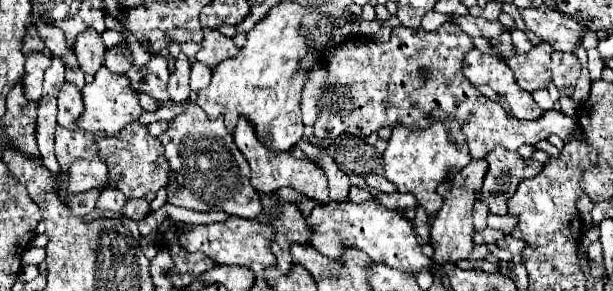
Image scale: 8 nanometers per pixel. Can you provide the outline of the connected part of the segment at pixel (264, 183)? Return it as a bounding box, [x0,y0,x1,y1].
[233,116,329,204]

